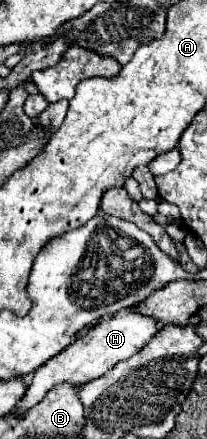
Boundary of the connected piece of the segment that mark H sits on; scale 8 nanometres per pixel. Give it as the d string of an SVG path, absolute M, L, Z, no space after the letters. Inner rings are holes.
M130 308L116 312L114 316L102 318L96 326L92 326L88 330L88 334L84 338L74 340L74 344L64 348L60 354L56 354L52 360L48 360L34 372L34 376L28 380L28 390L26 390L26 396L22 398L22 406L18 408L18 412L26 412L34 404L38 404L46 396L46 392L60 382L86 384L94 378L104 376L104 372L108 372L114 364L128 360L142 346L146 346L152 340L152 336L156 336L156 332L158 332L156 318L144 316Z

